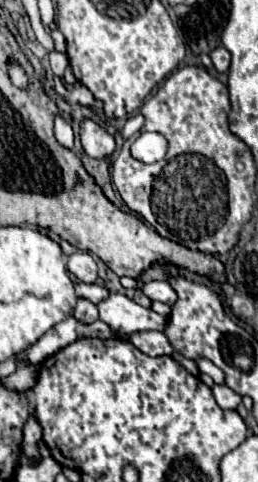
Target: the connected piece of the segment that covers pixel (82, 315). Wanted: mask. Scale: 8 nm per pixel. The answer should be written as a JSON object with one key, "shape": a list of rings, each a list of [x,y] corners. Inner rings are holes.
{"shape":[[[77,300],[75,318],[77,318],[79,322],[95,322],[95,320],[99,320],[97,306],[91,304],[91,302],[87,302],[87,300]]]}

